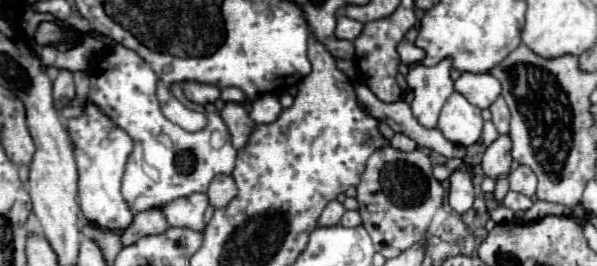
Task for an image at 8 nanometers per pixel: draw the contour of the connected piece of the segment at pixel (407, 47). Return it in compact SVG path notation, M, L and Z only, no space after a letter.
M410 30L406 34L406 38L398 44L398 54L400 54L400 58L402 58L404 64L418 64L426 56L426 52L414 44L416 34L418 34L416 30Z

